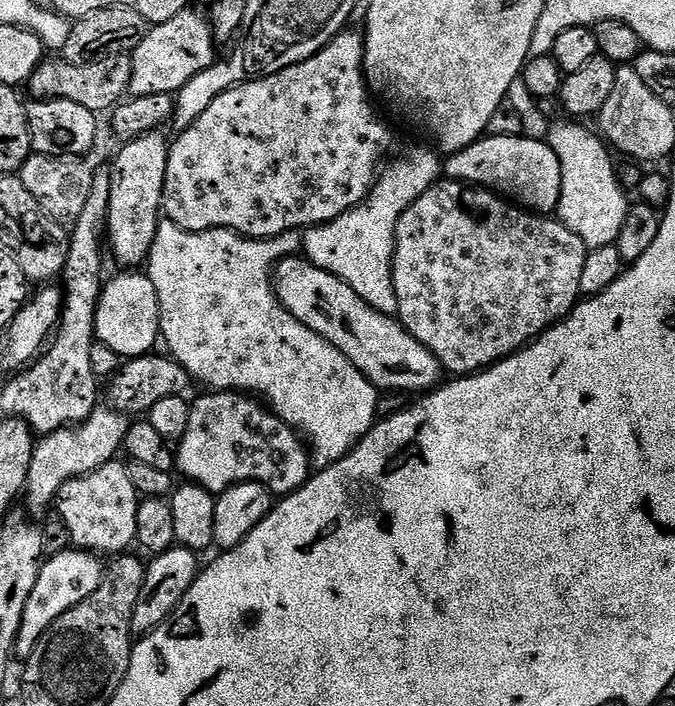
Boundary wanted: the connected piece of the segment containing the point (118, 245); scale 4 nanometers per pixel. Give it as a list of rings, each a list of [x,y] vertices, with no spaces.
[[[163,131],[147,132],[142,138],[134,138],[121,143],[120,153],[112,160],[110,171],[110,210],[106,225],[106,240],[110,245],[110,256],[117,260],[124,270],[136,270],[147,261],[150,250],[154,246],[154,234],[162,219],[160,199],[166,182],[166,162],[168,161],[169,137],[164,137]]]

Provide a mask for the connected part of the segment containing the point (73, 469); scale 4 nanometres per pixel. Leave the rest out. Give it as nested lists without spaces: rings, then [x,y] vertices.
[[[97,406],[80,424],[41,435],[35,441],[36,449],[30,458],[30,474],[22,493],[23,503],[28,503],[27,515],[32,518],[43,517],[62,486],[66,486],[66,482],[70,482],[73,476],[85,476],[113,463],[119,457],[116,455],[121,455],[129,423],[129,417],[123,412]]]

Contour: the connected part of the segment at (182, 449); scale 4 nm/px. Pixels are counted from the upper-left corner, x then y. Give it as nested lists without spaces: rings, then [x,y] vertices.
[[[208,390],[190,404],[190,420],[186,422],[186,434],[178,441],[174,452],[174,464],[184,475],[185,481],[197,484],[213,494],[225,492],[242,482],[258,482],[266,486],[273,497],[283,498],[298,491],[310,475],[305,441],[290,425],[282,422],[259,399],[238,392]]]

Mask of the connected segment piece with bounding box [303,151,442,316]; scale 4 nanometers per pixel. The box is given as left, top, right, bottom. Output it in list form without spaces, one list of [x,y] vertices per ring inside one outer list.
[[[416,152],[412,160],[396,160],[389,168],[387,165],[361,204],[330,222],[315,224],[303,233],[303,255],[314,266],[346,282],[358,298],[388,316],[396,316],[398,310],[398,300],[392,286],[392,254],[396,245],[398,218],[414,202],[418,202],[426,190],[434,187],[442,176],[441,157],[432,152]]]

